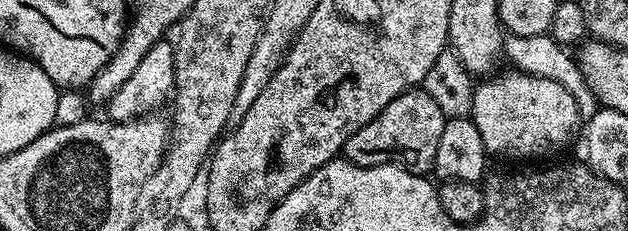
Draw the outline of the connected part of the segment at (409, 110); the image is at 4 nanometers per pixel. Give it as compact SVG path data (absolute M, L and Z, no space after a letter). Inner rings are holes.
M409 90L402 93L382 114L375 116L362 130L346 138L343 159L362 166L379 164L403 164L412 172L427 173L436 163L438 142L446 117L437 102L425 90Z

